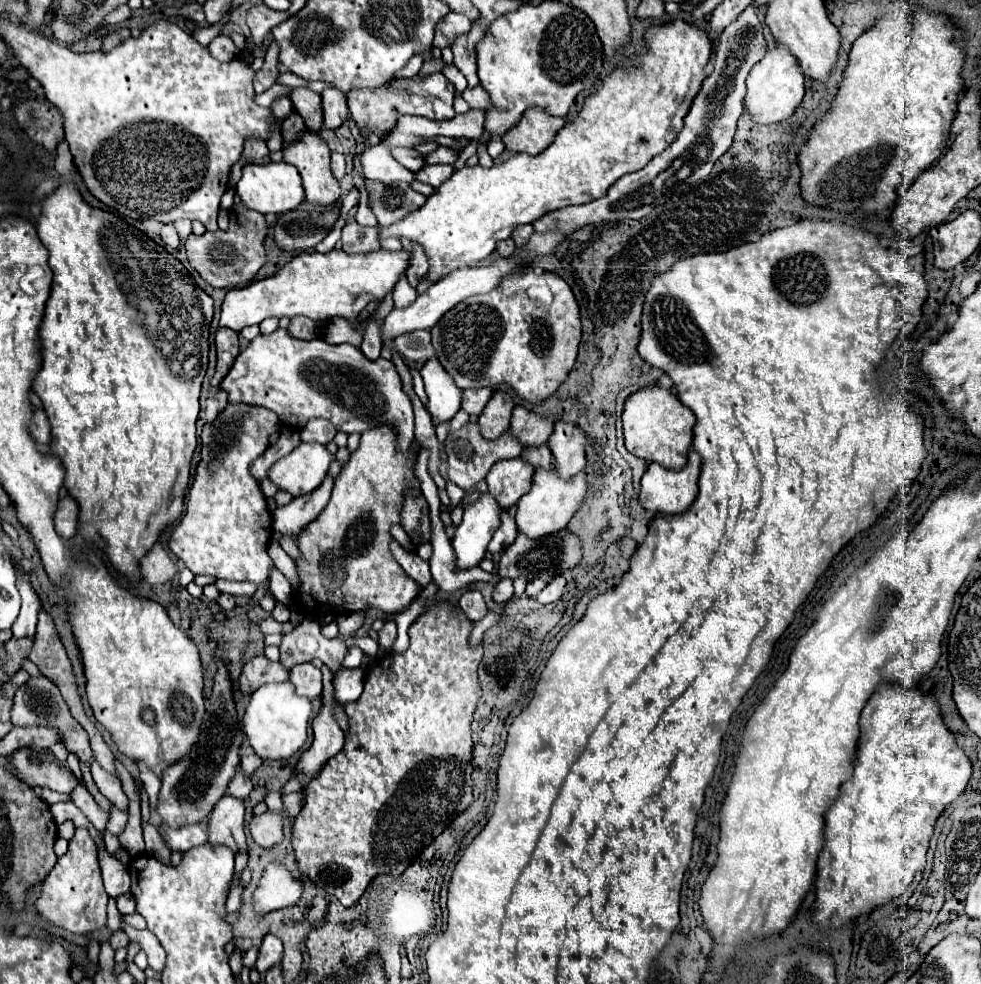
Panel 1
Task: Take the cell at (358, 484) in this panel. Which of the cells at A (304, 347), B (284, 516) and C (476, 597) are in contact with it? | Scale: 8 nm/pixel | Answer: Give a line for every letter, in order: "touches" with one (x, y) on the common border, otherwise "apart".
A: touches (393, 431)
B: touches (320, 511)
C: apart

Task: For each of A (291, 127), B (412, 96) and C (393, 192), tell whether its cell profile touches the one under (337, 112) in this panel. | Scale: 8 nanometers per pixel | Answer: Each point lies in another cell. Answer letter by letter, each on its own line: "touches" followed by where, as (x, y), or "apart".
A: apart
B: touches (347, 104)
C: apart

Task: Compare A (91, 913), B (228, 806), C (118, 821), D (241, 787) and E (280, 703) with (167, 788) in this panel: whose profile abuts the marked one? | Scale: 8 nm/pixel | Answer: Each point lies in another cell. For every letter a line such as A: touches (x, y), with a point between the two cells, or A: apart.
A: apart
B: touches (214, 806)
C: apart
D: touches (230, 781)
E: touches (242, 732)

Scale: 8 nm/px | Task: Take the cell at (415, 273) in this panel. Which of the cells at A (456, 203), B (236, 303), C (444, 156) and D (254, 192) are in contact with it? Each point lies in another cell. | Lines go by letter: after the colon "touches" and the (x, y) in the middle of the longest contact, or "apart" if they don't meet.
A: touches (426, 258)
B: touches (409, 264)
C: apart
D: apart

